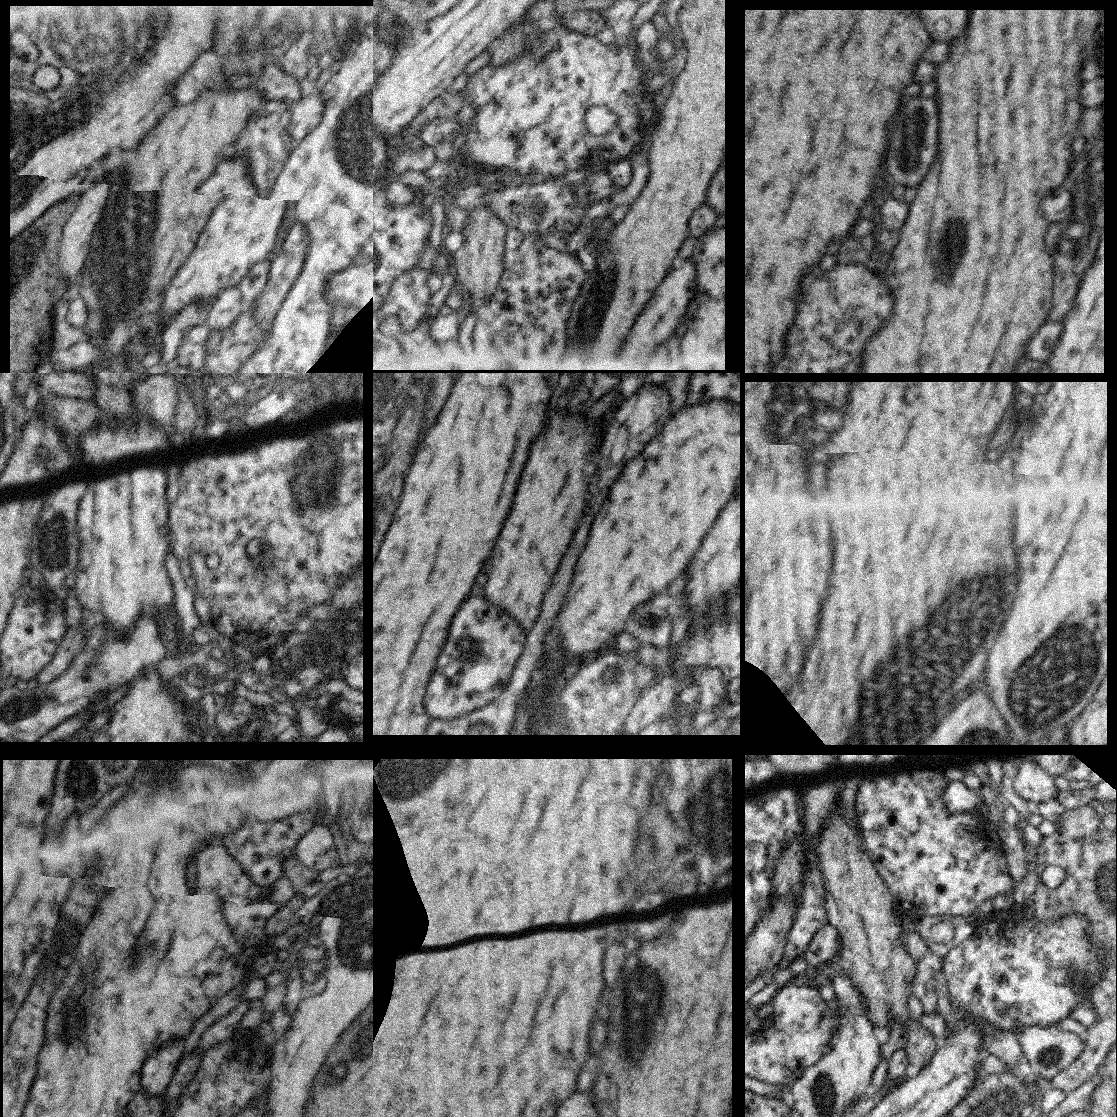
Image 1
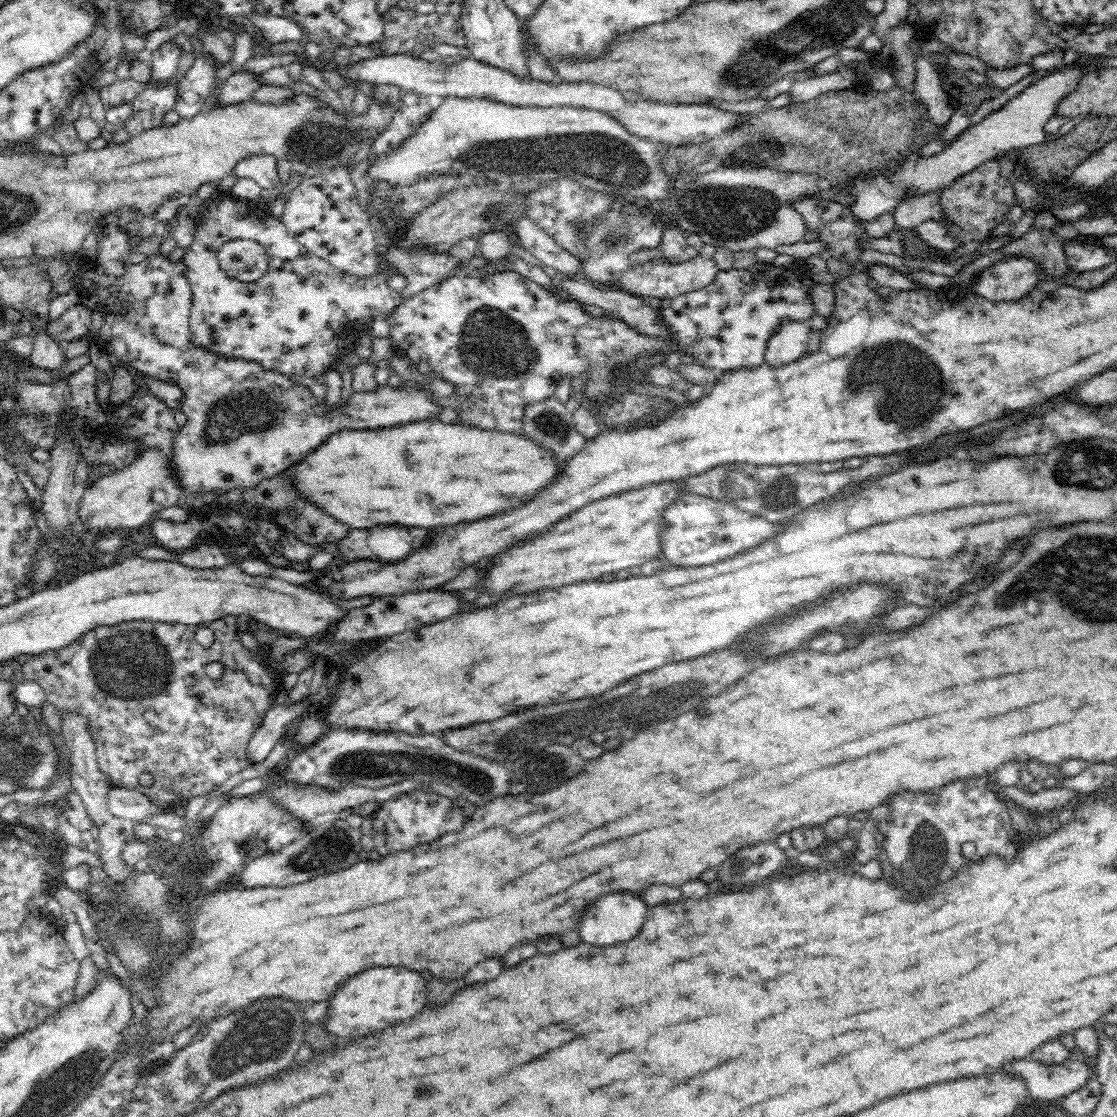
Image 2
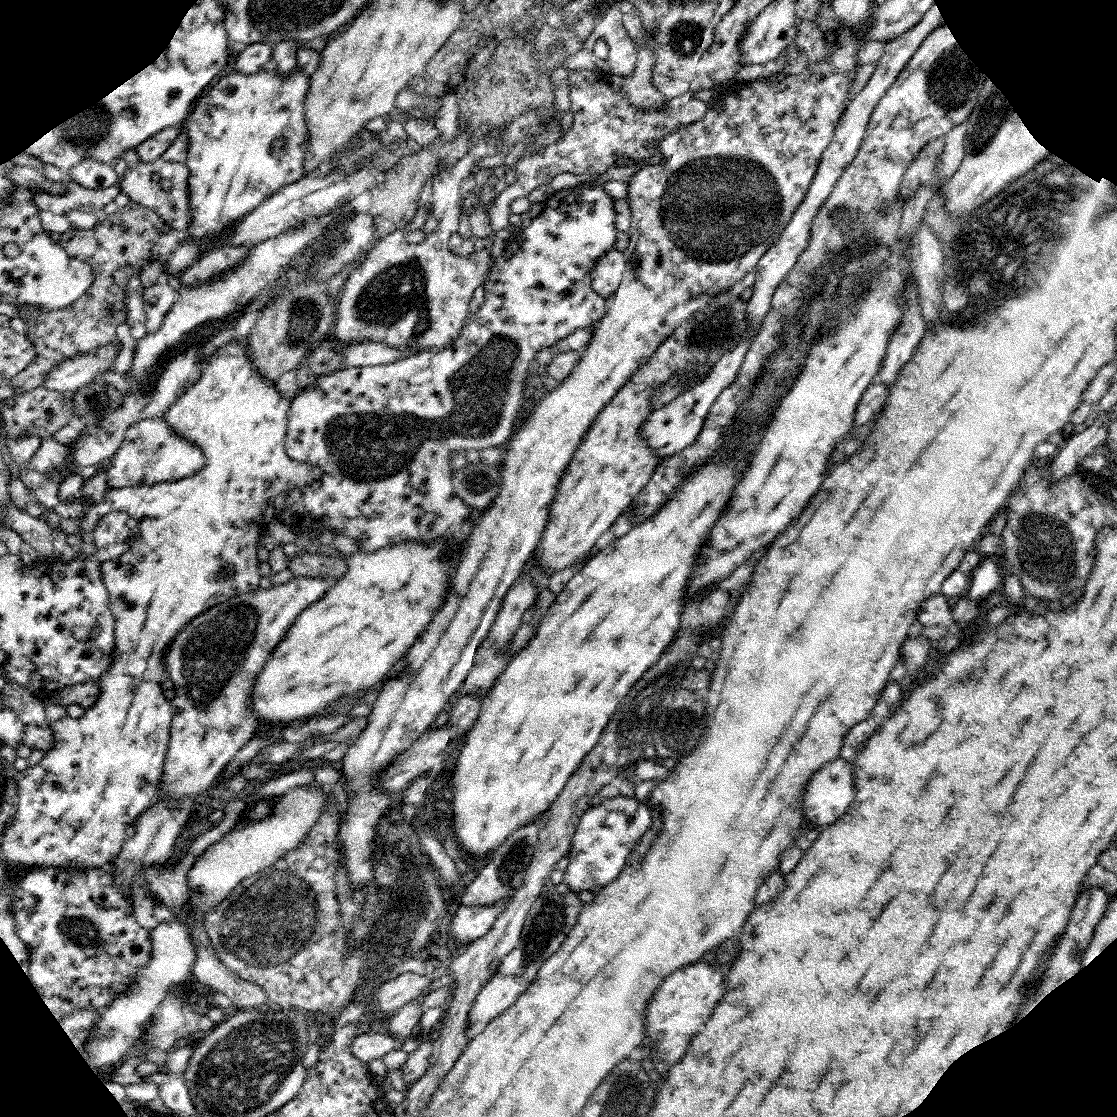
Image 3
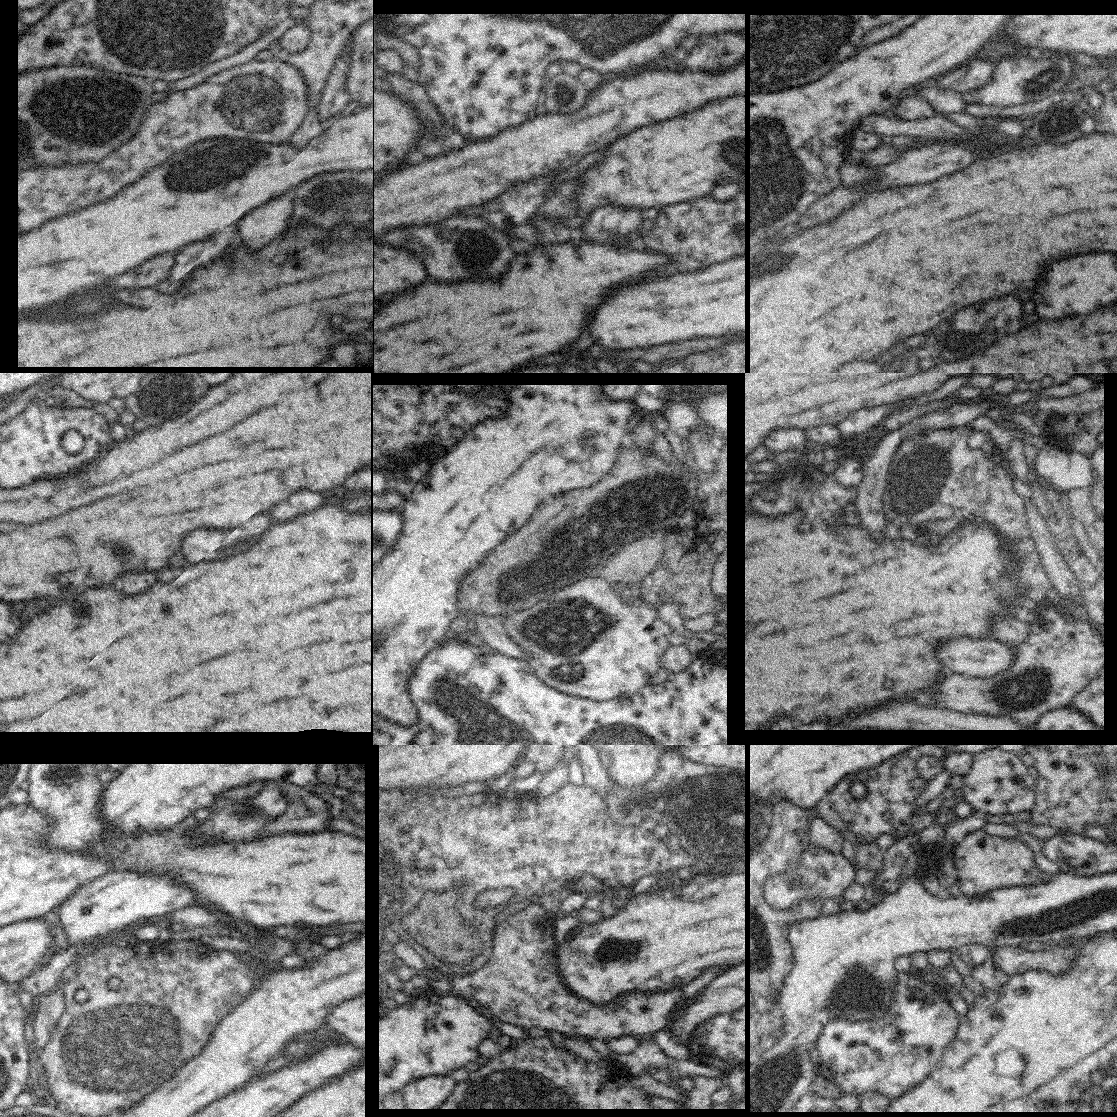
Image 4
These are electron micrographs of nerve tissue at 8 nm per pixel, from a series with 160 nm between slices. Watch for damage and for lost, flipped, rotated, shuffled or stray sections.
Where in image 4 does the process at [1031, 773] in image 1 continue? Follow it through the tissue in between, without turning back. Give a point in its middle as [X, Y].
[845, 966]

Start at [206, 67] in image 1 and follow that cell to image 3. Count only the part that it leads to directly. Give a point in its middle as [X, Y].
[164, 187]

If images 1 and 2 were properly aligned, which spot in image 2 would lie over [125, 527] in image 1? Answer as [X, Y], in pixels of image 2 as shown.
[278, 812]

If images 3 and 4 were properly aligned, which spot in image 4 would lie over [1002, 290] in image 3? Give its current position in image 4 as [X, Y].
[349, 234]

